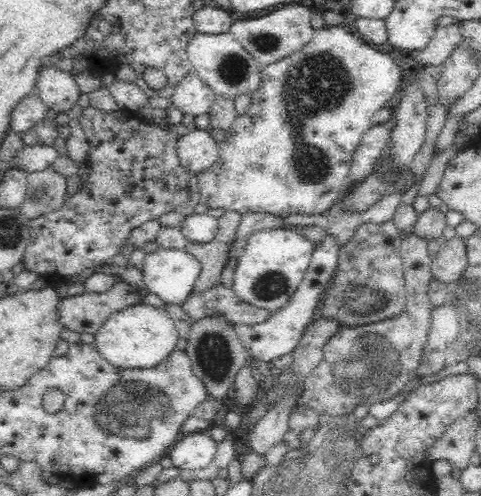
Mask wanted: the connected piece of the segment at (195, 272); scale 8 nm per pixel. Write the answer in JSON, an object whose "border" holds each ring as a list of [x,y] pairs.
{"border":[[[159,248],[145,256],[141,268],[146,288],[168,304],[182,304],[200,276],[200,261],[184,250]]]}

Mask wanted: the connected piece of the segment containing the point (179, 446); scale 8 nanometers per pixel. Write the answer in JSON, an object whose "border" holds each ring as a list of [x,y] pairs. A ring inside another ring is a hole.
{"border":[[[206,430],[182,435],[170,448],[174,467],[186,470],[206,468],[217,454],[217,442]]]}

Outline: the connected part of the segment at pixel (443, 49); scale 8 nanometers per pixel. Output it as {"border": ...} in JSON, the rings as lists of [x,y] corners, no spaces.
{"border":[[[453,23],[445,27],[438,27],[429,43],[419,51],[412,51],[412,58],[420,67],[440,66],[456,46],[461,45],[461,23]]]}

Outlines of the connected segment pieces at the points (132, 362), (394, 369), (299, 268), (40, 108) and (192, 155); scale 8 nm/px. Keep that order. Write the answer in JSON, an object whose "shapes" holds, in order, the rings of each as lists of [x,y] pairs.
{"shapes":[[[[140,303],[108,316],[94,334],[94,345],[102,358],[117,368],[154,368],[176,350],[179,332],[166,309]]],[[[408,233],[401,244],[403,275],[405,278],[406,306],[404,310],[390,318],[360,326],[342,325],[324,344],[323,354],[318,366],[305,378],[304,392],[301,392],[298,403],[318,411],[320,414],[342,416],[353,414],[356,406],[372,406],[376,402],[392,399],[399,394],[413,378],[418,378],[418,367],[424,343],[427,341],[428,329],[433,304],[427,295],[428,285],[433,276],[431,273],[431,256],[427,250],[428,240],[420,239],[416,234]]],[[[272,228],[255,232],[247,240],[244,253],[237,262],[231,287],[240,300],[276,312],[299,287],[315,249],[312,240],[291,229]]],[[[34,92],[25,98],[22,98],[11,115],[11,131],[24,133],[35,126],[38,121],[46,120],[48,106],[44,104],[43,99]]],[[[189,130],[177,141],[177,155],[182,167],[194,176],[210,168],[219,159],[220,148],[210,130]]]]}

